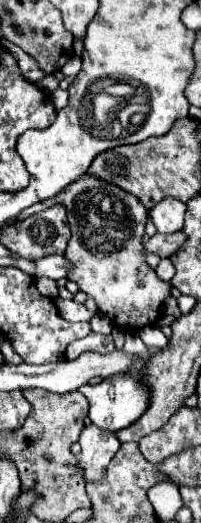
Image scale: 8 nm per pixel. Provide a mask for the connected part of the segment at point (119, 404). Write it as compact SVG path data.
M127 332L123 352L135 358L125 372L107 376L101 384L95 384L95 386L85 384L85 386L79 388L79 392L89 402L89 418L91 418L91 422L95 426L99 426L103 430L111 430L111 432L123 430L123 428L131 426L133 422L137 422L145 414L145 410L149 408L149 402L151 402L151 392L149 392L149 386L145 384L145 366L149 362L147 346L141 342L141 338L137 334Z

